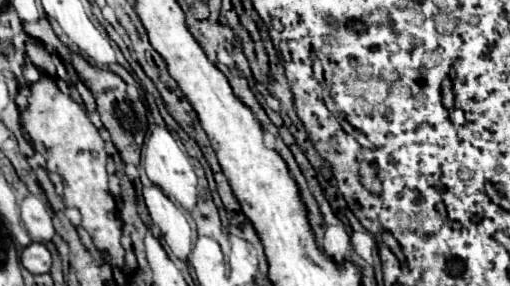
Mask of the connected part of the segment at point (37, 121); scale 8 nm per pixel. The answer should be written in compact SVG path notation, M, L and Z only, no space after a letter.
M47 74L39 82L31 84L31 96L27 108L21 110L21 124L31 136L31 144L47 158L47 170L57 172L63 180L63 200L81 212L81 226L91 234L97 250L109 250L109 258L115 266L123 268L125 250L119 244L121 218L117 214L115 200L107 184L107 154L99 130L91 124L85 108L73 98L65 96L55 80Z

